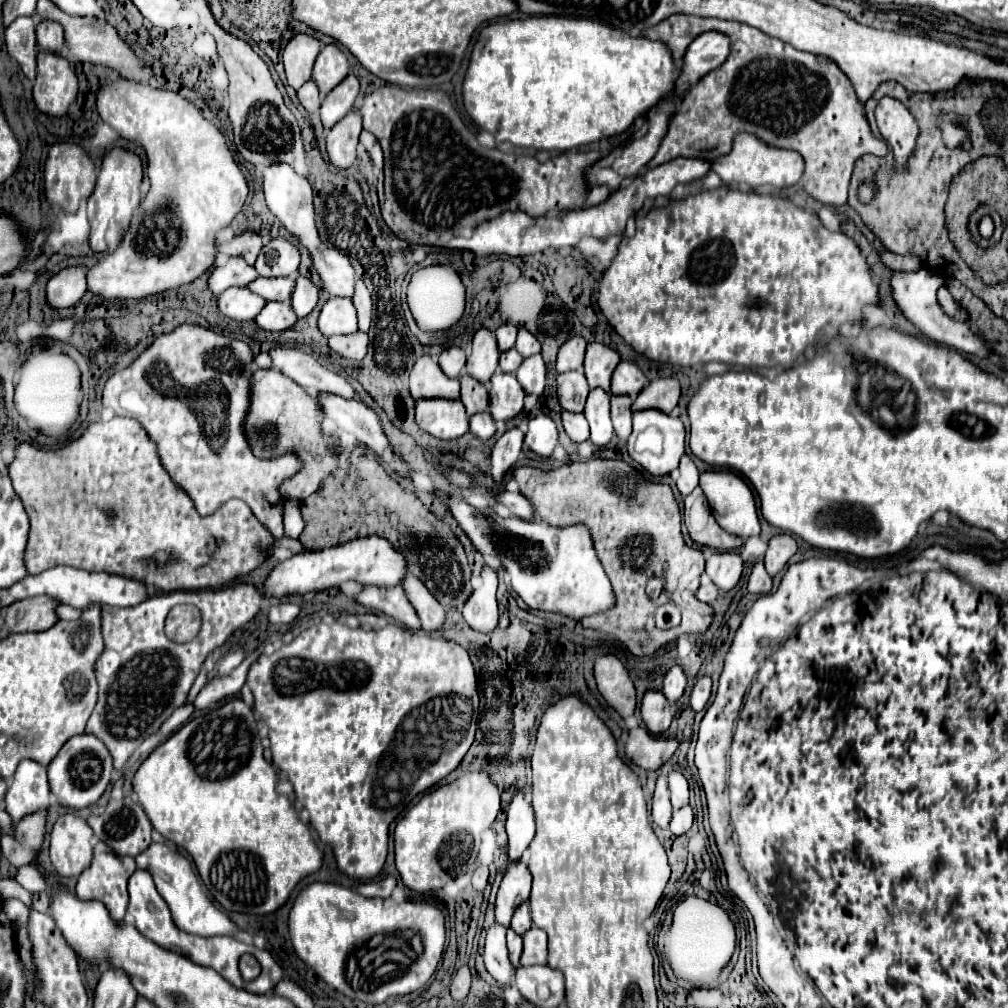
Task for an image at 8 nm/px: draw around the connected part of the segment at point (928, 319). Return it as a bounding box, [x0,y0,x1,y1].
[891,268,991,356]

